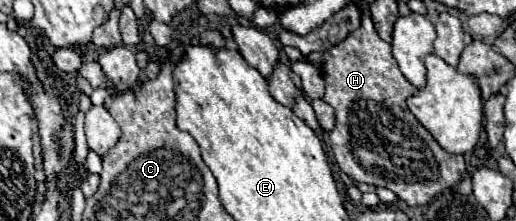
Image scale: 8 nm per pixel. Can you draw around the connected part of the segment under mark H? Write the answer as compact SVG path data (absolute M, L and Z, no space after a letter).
M364 17L362 27L344 41L344 45L336 45L328 55L322 57L320 63L322 77L326 81L324 101L334 107L336 125L330 131L330 145L340 169L356 183L366 183L372 187L386 187L394 191L408 205L428 205L436 195L456 185L466 171L462 155L446 153L434 137L408 113L404 101L414 93L412 83L402 75L398 63L392 55L392 45L382 41L370 21Z

